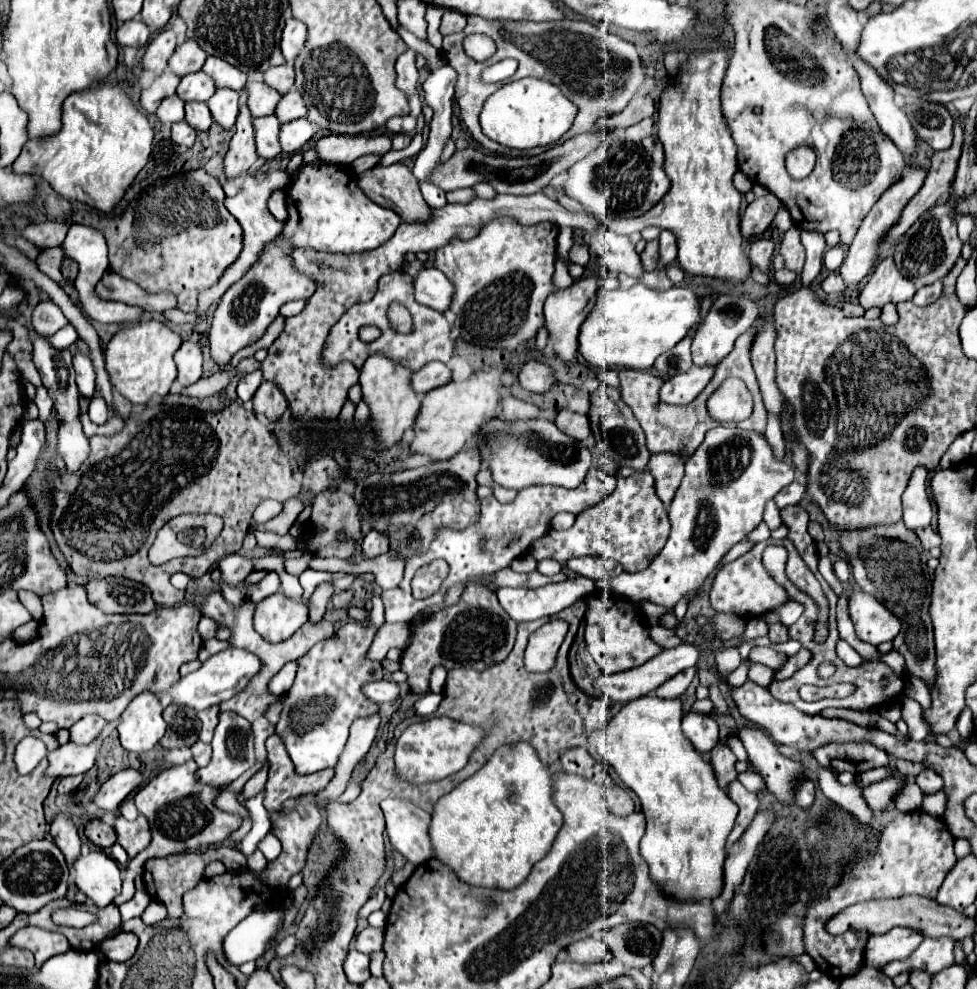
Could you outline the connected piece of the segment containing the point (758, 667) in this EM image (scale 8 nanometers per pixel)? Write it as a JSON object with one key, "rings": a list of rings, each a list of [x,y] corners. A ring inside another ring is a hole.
{"rings":[[[751,664],[749,680],[757,682],[763,688],[769,688],[769,684],[775,680],[775,670],[771,670],[771,668],[763,666],[763,664]]]}

